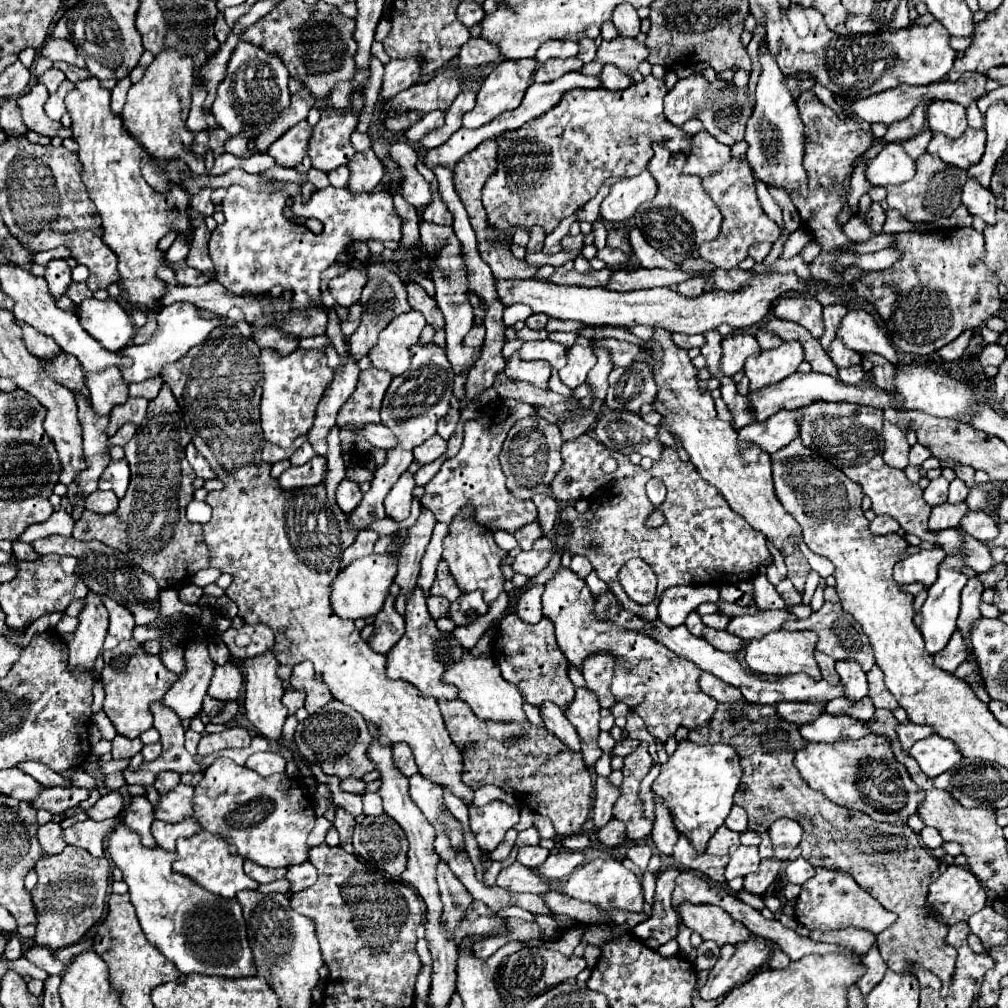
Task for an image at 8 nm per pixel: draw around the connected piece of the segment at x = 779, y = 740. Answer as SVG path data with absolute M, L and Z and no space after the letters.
M717 704L713 718L707 720L705 726L691 730L689 738L697 744L721 742L733 746L741 758L743 770L733 802L747 810L749 830L763 832L763 818L795 818L803 828L799 848L805 860L815 868L823 866L849 872L883 908L899 916L893 926L877 936L877 948L887 966L899 974L909 974L911 964L919 964L939 976L943 982L941 996L947 996L951 974L955 974L957 950L945 942L949 926L935 920L927 908L929 884L939 878L939 862L929 854L929 848L921 846L919 834L909 826L879 824L861 812L837 806L821 792L807 788L807 782L793 764L795 752L807 742L799 736L799 726L779 718L775 704Z

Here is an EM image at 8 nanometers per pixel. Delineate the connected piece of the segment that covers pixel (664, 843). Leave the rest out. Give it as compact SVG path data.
M655 804L655 814L657 814L657 818L655 818L651 838L663 856L671 856L673 846L679 840L679 832L675 832L675 826L671 826L671 816L667 816L667 812L663 812L663 804Z

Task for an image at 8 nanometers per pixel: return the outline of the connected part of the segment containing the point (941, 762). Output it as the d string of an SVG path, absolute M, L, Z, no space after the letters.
M935 734L919 740L909 750L909 756L917 760L919 768L929 778L935 778L935 776L947 772L961 760L961 756L955 750L955 744L951 744L951 740L943 740L941 736L935 736Z

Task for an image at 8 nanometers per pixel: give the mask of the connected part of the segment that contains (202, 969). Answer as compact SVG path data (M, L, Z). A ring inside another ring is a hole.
M119 824L107 842L107 850L115 866L123 872L123 880L129 886L131 904L137 910L137 918L141 922L141 928L147 936L147 940L159 948L161 954L165 954L183 974L207 974L207 976L227 976L227 978L241 978L255 974L253 966L253 954L247 942L247 928L243 920L241 906L237 898L227 900L217 894L207 892L205 888L199 888L195 882L191 882L187 876L173 872L171 864L175 862L177 854L167 852L159 846L147 848L141 844L139 836L131 832L125 824Z

